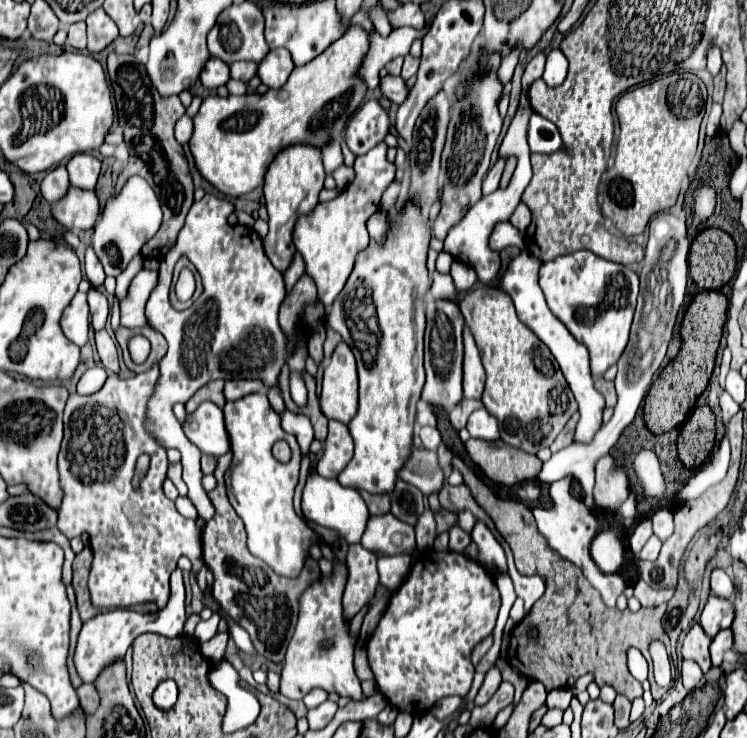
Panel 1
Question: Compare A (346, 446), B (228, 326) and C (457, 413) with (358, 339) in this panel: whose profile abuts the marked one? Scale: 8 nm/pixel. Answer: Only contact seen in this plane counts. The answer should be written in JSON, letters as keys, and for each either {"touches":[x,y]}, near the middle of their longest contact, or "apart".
{"A":{"touches":[352,453]},"B":"apart","C":"apart"}

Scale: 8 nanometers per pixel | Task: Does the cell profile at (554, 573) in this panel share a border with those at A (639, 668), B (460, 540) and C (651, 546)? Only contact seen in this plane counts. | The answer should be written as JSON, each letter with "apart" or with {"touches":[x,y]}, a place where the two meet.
{"A":{"touches":[644,658]},"B":"apart","C":"apart"}

